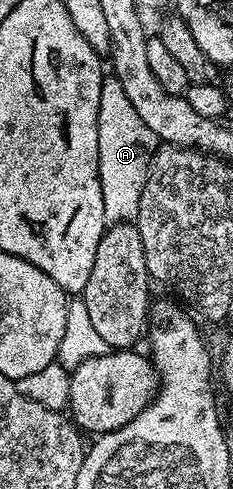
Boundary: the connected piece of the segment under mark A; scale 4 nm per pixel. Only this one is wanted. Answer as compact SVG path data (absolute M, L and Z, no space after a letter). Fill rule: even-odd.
M109 76L102 81L98 126L100 187L103 189L105 221L108 225L136 221L143 188L152 170L159 141L129 101L123 84L117 77Z

